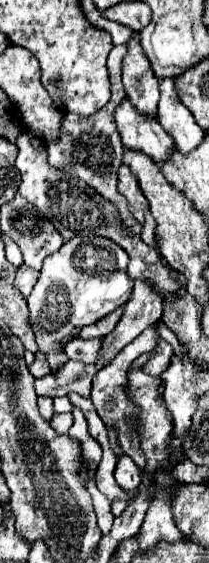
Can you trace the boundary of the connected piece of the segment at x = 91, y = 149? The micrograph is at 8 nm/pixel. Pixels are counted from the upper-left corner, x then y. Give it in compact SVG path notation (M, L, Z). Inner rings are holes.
M115 45L111 55L109 55L107 67L109 67L109 77L111 77L111 101L99 113L93 113L91 117L79 117L75 113L67 113L65 121L63 121L63 129L61 129L59 141L55 145L47 145L47 151L49 151L49 165L83 179L101 197L111 201L119 209L121 223L131 233L139 235L143 227L129 213L127 199L117 189L117 171L119 171L119 167L123 163L123 145L121 145L121 135L117 131L113 115L115 115L115 109L119 107L119 103L125 97L125 89L123 89L123 83L121 83L121 69L123 69L125 55L127 55L127 45Z

